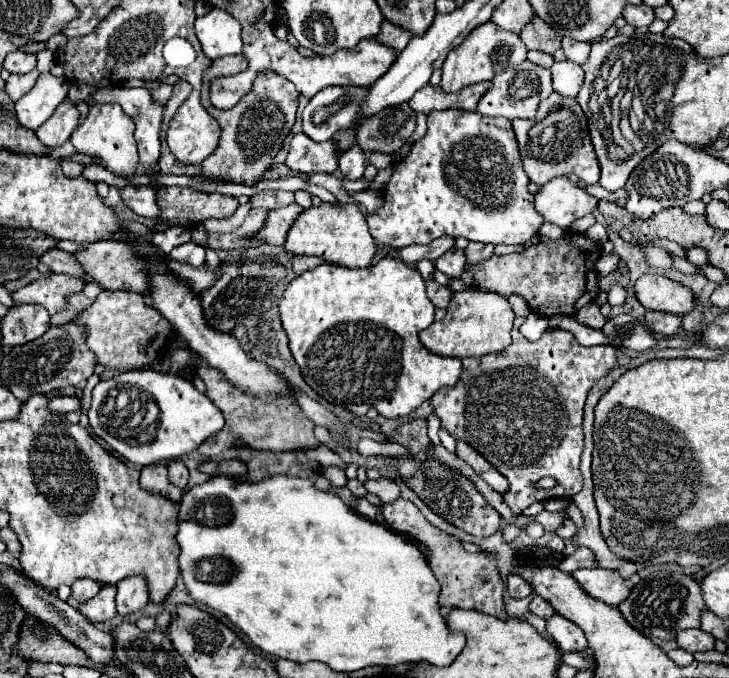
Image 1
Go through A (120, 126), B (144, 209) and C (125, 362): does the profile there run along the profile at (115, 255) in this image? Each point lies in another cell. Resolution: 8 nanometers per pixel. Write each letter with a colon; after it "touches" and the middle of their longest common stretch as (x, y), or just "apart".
A: apart
B: apart
C: touches (125, 290)

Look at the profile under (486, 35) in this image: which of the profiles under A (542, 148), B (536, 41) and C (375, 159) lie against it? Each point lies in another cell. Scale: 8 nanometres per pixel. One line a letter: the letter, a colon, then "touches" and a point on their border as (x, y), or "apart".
A: apart
B: touches (523, 43)
C: apart

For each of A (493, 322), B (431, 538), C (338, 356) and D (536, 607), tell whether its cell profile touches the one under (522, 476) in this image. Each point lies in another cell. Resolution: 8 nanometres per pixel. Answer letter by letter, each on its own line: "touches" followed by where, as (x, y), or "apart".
A: touches (492, 353)
B: apart
C: touches (452, 385)
D: apart

